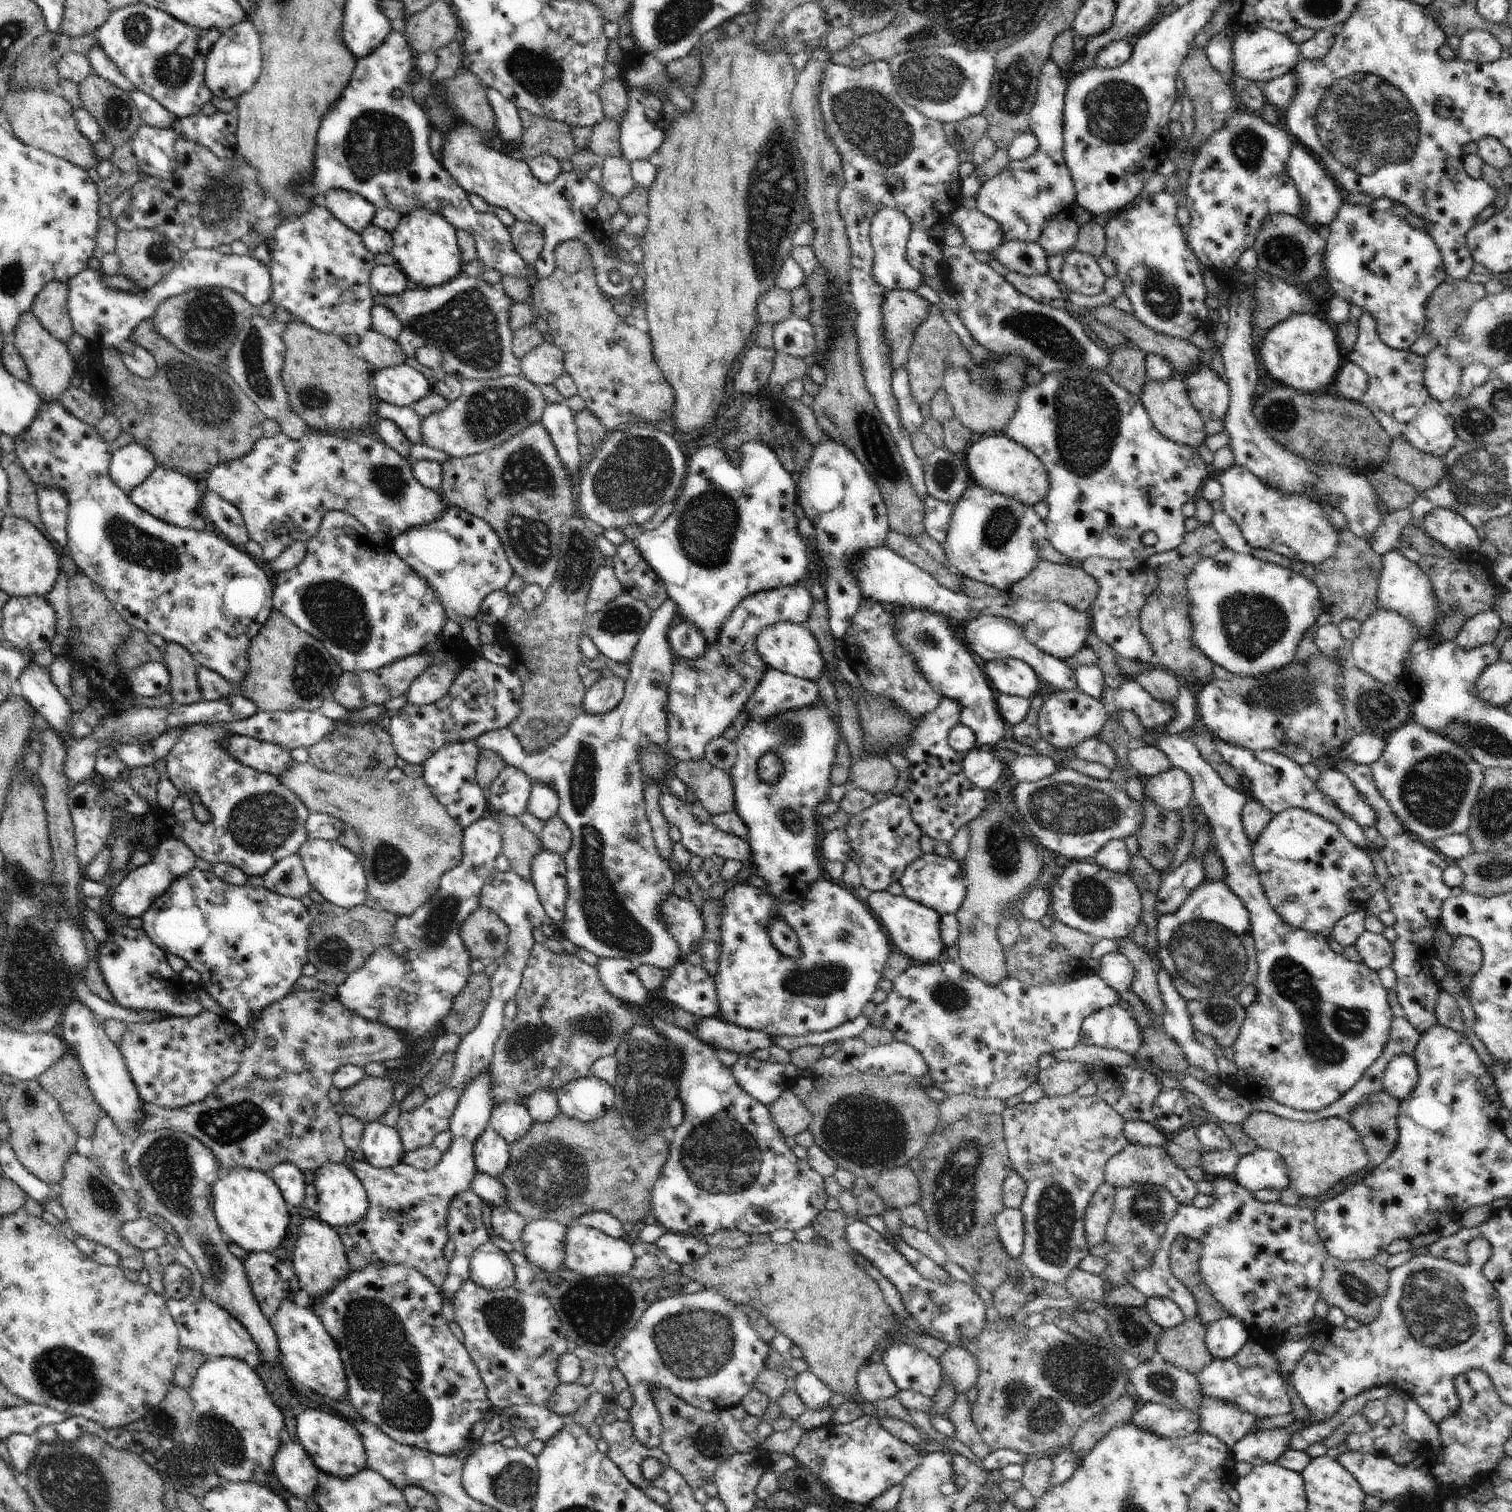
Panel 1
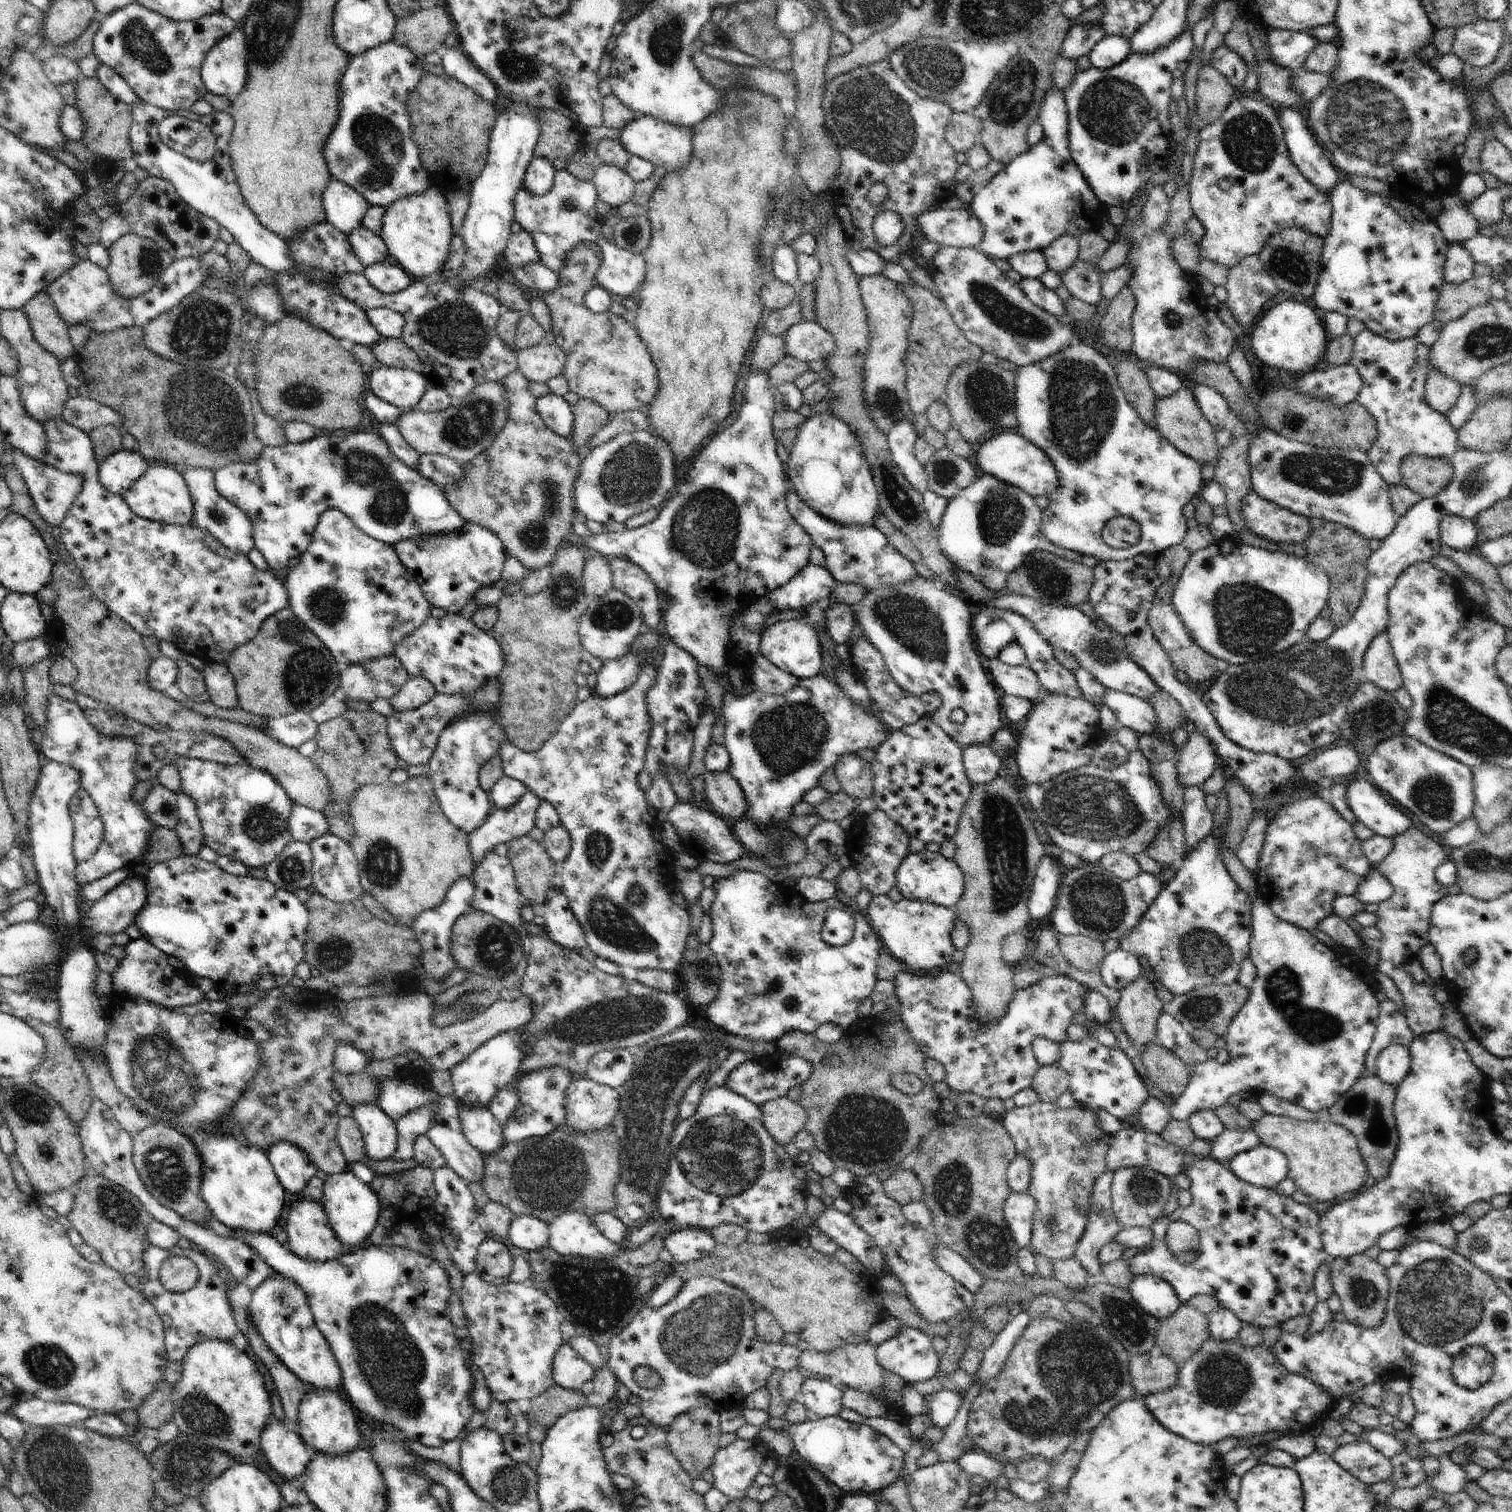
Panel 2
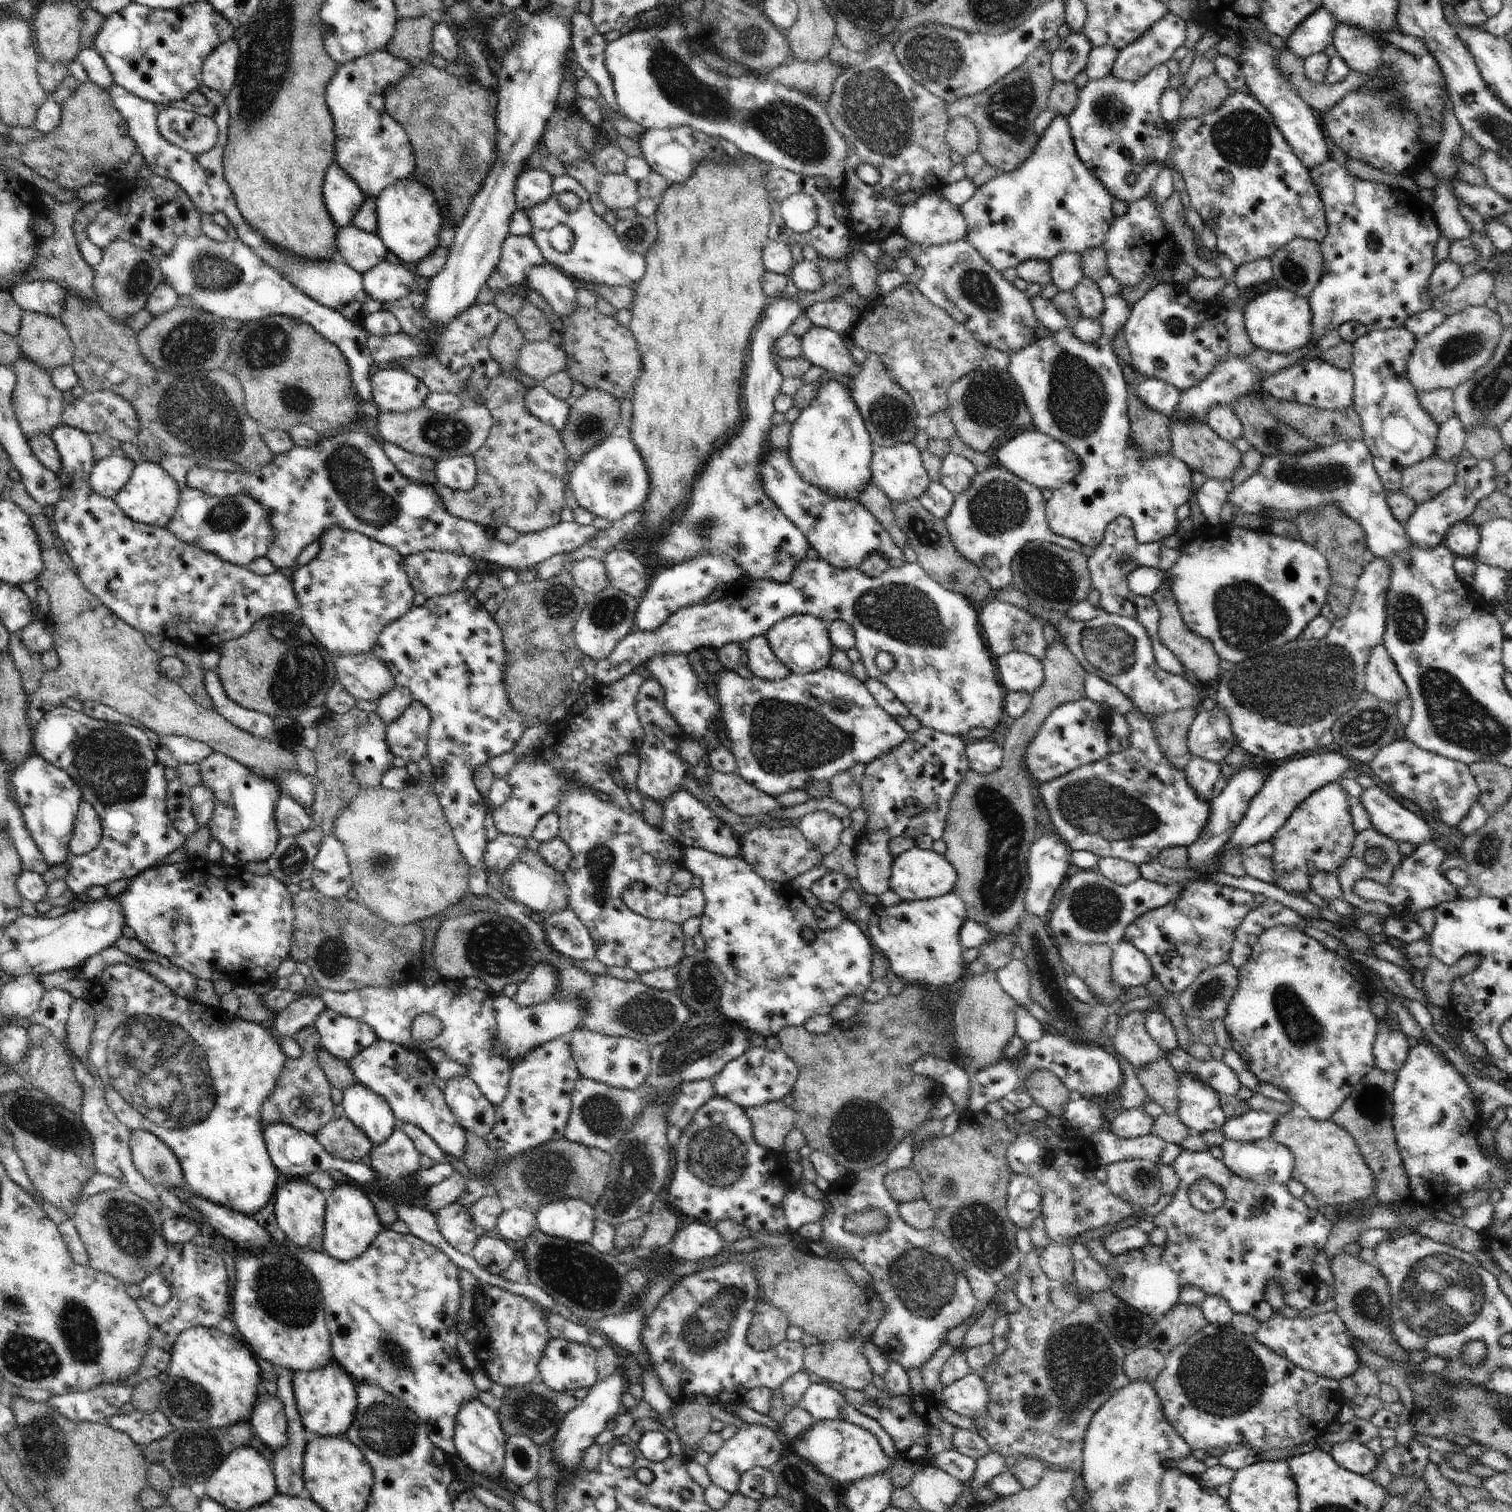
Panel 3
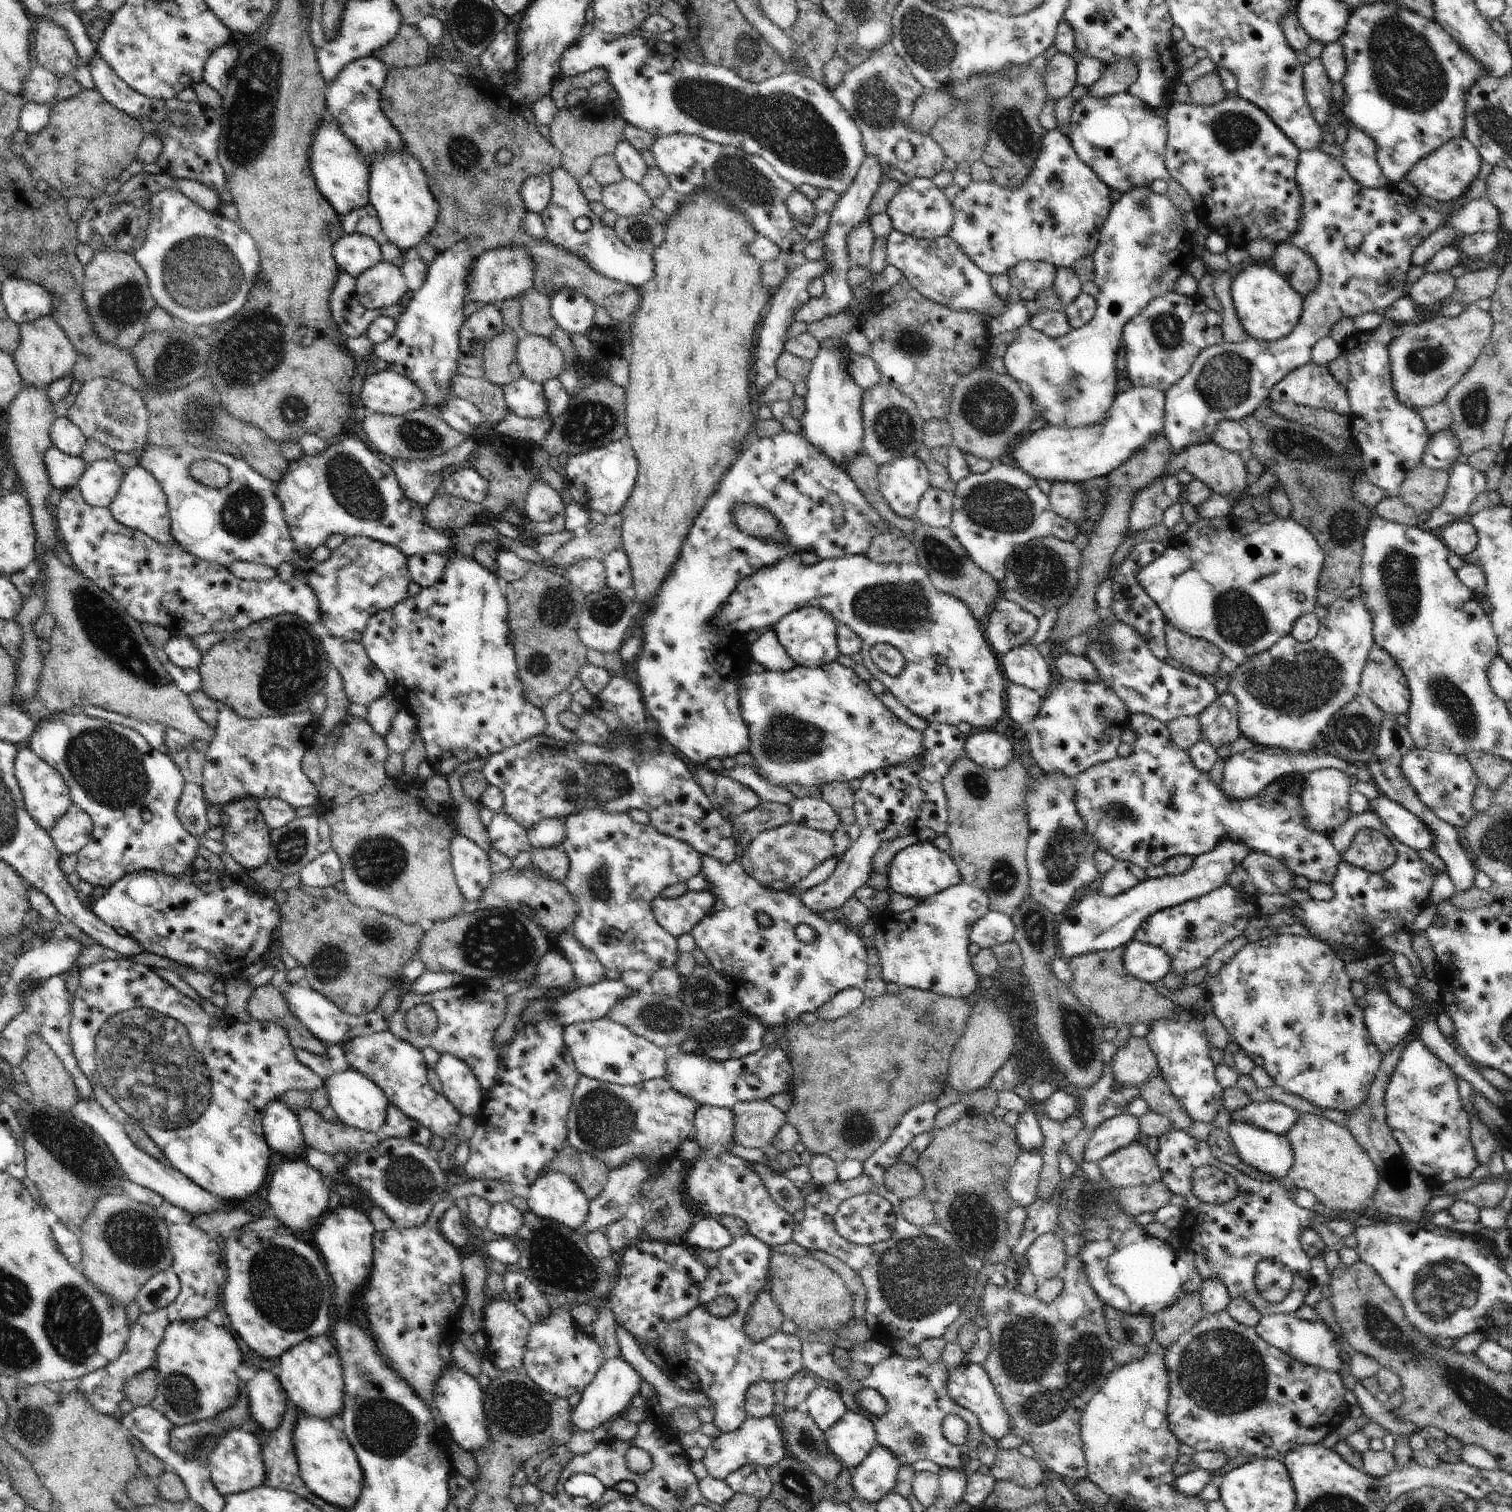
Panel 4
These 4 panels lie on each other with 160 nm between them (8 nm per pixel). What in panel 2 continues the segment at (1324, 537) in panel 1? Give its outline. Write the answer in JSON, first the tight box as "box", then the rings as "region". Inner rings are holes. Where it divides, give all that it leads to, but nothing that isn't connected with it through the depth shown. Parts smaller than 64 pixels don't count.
{"box":[1240,489,1312,545],"region":[[[1253,489],[1244,496],[1240,514],[1244,516],[1246,528],[1252,534],[1278,542],[1278,545],[1284,542],[1303,544],[1312,534],[1306,516],[1280,508],[1278,504],[1260,498]]]}

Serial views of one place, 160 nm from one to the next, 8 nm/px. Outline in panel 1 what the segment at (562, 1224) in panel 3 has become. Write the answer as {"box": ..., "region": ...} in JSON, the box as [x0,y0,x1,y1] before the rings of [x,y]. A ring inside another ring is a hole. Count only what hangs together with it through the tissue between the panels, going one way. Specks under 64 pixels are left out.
{"box":[564,1224,634,1278],"region":[[[571,1224],[566,1233],[566,1252],[564,1269],[568,1272],[574,1270],[586,1278],[594,1278],[600,1275],[622,1276],[628,1275],[632,1270],[634,1257],[631,1244],[624,1239],[615,1239],[595,1228],[584,1225]]]}

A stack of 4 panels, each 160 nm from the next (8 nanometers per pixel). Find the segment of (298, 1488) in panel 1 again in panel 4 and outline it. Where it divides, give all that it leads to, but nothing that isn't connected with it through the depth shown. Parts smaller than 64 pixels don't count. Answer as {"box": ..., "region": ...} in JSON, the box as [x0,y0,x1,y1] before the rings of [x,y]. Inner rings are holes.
{"box":[245,1370,287,1430],"region":[[[256,1370],[256,1376],[245,1385],[246,1396],[250,1399],[251,1424],[269,1430],[276,1430],[285,1418],[287,1392],[270,1370]]]}

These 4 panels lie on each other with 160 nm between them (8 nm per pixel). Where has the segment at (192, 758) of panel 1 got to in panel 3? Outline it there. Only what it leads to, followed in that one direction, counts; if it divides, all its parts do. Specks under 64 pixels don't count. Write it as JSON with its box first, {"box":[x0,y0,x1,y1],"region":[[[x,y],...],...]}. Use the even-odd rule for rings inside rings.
{"box":[198,752,284,867],"region":[[[214,752],[206,757],[199,764],[199,771],[201,777],[198,785],[203,785],[215,794],[213,813],[207,824],[213,838],[218,840],[223,848],[232,852],[240,864],[245,867],[250,867],[253,863],[266,863],[275,851],[279,838],[282,837],[277,827],[275,812],[278,800],[284,792],[271,778],[264,776],[260,770],[255,771],[219,752]]]}

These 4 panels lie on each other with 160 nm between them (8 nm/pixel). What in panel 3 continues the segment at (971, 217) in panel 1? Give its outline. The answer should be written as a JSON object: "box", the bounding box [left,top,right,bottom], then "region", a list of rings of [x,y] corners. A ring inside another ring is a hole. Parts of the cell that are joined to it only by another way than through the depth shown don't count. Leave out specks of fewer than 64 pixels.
{"box":[899,190,967,247],"region":[[[935,190],[922,193],[916,202],[905,206],[900,215],[899,234],[917,245],[931,247],[961,241],[965,238],[966,233],[967,222],[962,211],[944,198],[941,192]]]}

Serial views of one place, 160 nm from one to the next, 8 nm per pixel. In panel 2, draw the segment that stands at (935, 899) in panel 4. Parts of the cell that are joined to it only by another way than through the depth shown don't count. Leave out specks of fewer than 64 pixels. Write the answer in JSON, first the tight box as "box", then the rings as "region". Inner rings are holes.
{"box":[865,895,958,974],"region":[[[877,895],[873,896],[865,915],[873,931],[879,936],[882,947],[897,960],[904,963],[908,967],[908,971],[927,974],[955,967],[951,957],[956,948],[952,944],[950,932],[954,930],[954,920],[958,920],[956,909],[945,908],[930,902],[920,902],[920,900],[901,899],[894,902],[887,895]]]}

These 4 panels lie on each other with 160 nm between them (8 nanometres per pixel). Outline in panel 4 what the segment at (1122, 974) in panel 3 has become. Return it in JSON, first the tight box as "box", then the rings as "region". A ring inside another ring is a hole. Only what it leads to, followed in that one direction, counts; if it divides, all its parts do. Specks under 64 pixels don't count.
{"box":[1121,940,1171,984],"region":[[[1134,940],[1126,945],[1121,961],[1128,974],[1152,984],[1171,969],[1170,957],[1162,948]]]}

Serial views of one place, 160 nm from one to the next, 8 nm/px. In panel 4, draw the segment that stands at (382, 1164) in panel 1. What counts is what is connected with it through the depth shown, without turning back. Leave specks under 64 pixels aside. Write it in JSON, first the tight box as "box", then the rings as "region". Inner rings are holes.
{"box":[324,1070,391,1133],"region":[[[345,1070],[343,1073],[334,1073],[327,1077],[324,1085],[329,1092],[329,1104],[342,1123],[369,1133],[377,1133],[382,1128],[391,1102],[373,1080],[366,1078],[361,1072]]]}

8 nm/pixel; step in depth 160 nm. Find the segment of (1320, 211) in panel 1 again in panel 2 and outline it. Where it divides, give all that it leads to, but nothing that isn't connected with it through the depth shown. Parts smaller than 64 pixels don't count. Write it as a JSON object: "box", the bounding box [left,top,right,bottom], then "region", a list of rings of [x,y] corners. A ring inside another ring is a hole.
{"box":[1278,104,1340,195],"region":[[[1280,104],[1278,111],[1290,159],[1311,184],[1328,195],[1334,184],[1340,182],[1338,170],[1332,165],[1326,150],[1316,141],[1305,114],[1288,104]]]}

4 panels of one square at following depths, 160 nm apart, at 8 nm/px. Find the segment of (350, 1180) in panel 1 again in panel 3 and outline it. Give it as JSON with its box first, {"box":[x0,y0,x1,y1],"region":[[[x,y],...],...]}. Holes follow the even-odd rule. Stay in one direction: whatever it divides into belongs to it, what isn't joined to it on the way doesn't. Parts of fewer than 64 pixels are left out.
{"box":[323,1182,384,1261],"region":[[[346,1182],[330,1190],[326,1196],[323,1250],[339,1261],[357,1259],[384,1228],[372,1200],[354,1182]]]}

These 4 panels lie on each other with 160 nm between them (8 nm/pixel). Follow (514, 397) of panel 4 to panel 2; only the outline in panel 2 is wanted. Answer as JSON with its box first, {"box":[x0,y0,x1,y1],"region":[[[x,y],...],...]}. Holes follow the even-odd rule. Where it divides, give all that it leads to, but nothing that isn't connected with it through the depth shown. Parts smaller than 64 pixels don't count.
{"box":[535,392,574,439],"region":[[[549,392],[546,396],[537,398],[535,408],[547,428],[558,436],[570,439],[574,428],[573,406],[563,397]]]}

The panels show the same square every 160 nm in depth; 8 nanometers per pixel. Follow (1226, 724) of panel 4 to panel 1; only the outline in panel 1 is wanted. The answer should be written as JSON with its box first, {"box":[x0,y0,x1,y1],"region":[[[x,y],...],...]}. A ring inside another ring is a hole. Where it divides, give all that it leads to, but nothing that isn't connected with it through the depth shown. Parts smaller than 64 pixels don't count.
{"box":[1134,767,1192,813],"region":[[[1178,767],[1153,777],[1134,775],[1142,781],[1145,796],[1164,810],[1178,813],[1192,802],[1192,779]]]}

